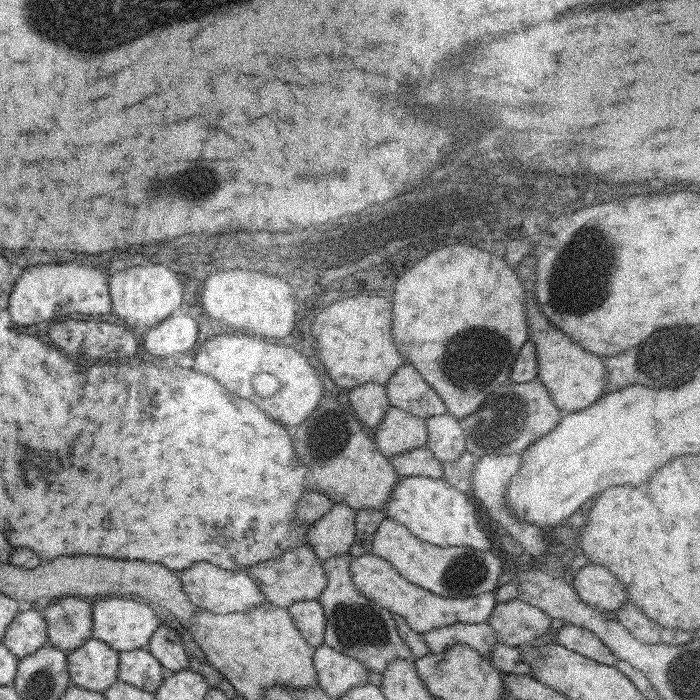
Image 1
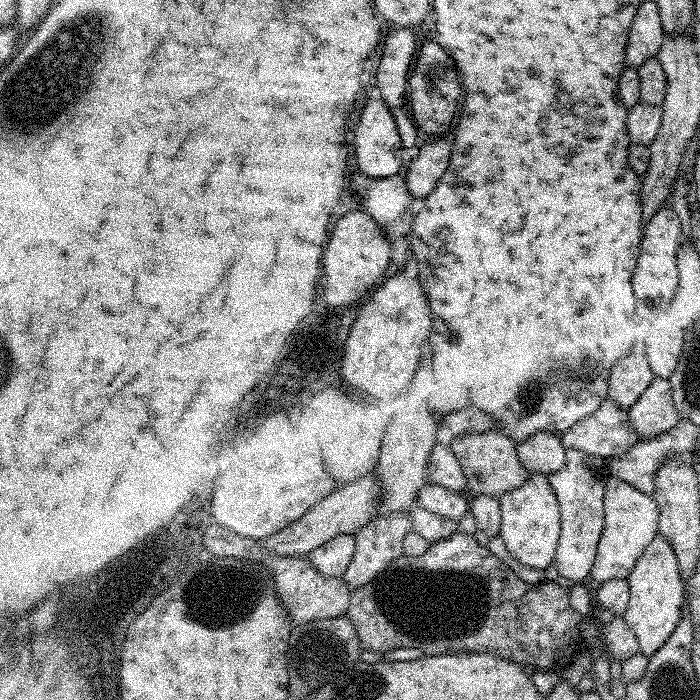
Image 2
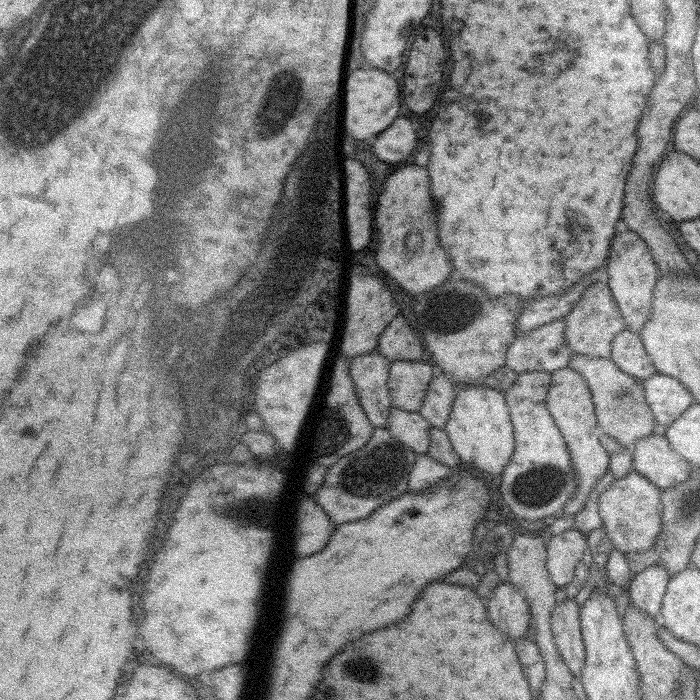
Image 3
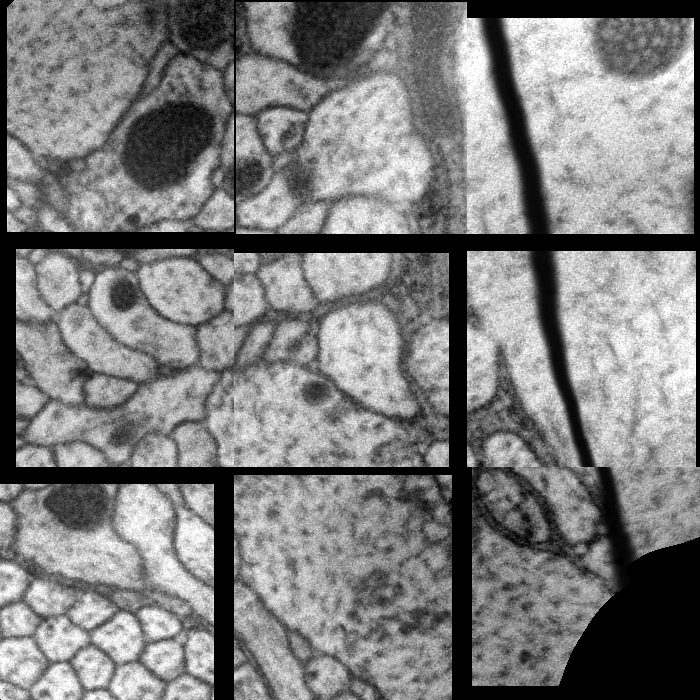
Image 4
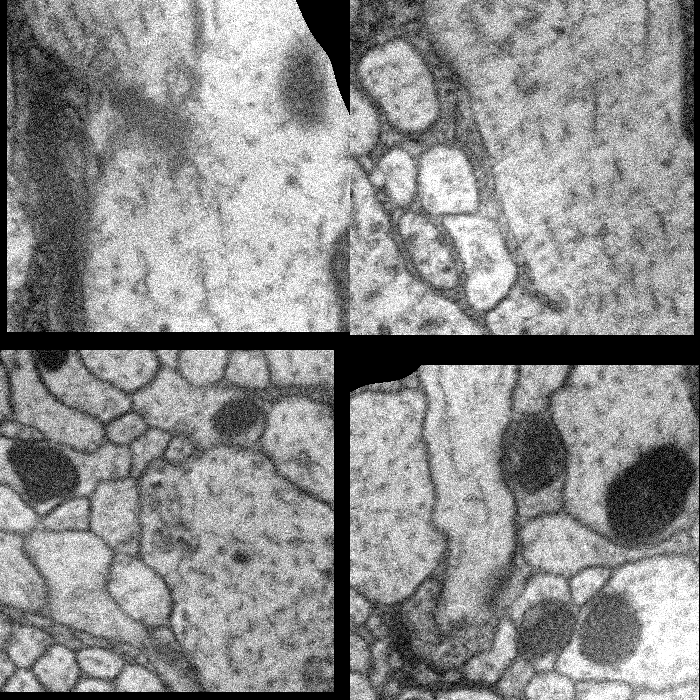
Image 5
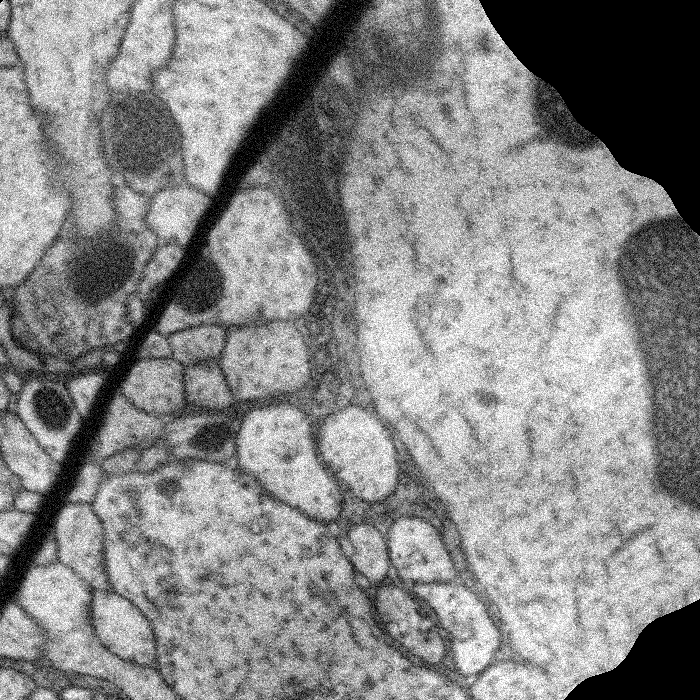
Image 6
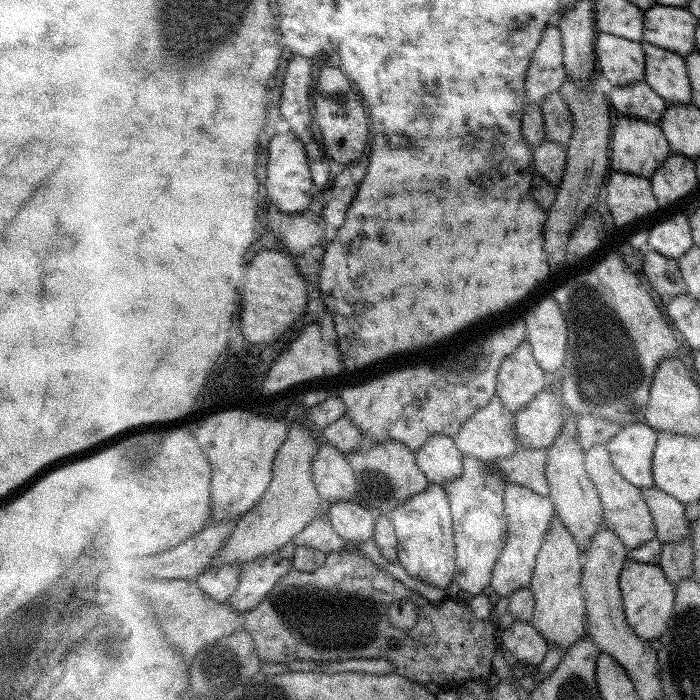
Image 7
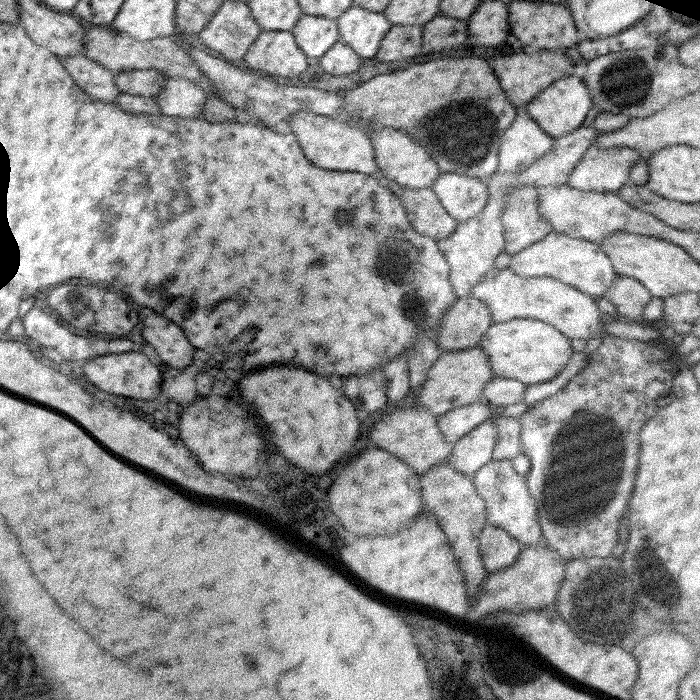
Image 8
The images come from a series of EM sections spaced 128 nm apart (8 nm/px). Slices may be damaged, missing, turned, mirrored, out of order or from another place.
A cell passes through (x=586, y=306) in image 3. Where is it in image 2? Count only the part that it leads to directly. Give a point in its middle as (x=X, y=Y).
(x=628, y=382)

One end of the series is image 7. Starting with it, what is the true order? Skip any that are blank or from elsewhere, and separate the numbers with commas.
7, 2, 8, 4, 6, 5, 1, 3

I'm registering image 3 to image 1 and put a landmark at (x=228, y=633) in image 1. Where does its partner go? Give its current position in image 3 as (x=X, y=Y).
(x=667, y=284)

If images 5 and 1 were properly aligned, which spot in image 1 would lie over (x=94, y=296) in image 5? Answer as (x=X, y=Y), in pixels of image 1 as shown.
(x=365, y=214)

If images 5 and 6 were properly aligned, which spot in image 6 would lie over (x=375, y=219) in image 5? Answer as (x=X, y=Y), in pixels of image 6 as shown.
(x=348, y=596)

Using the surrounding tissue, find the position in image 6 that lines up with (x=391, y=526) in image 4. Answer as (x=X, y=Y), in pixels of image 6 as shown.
(x=315, y=623)

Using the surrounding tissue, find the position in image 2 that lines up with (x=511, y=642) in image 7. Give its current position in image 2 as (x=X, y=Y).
(x=607, y=633)

